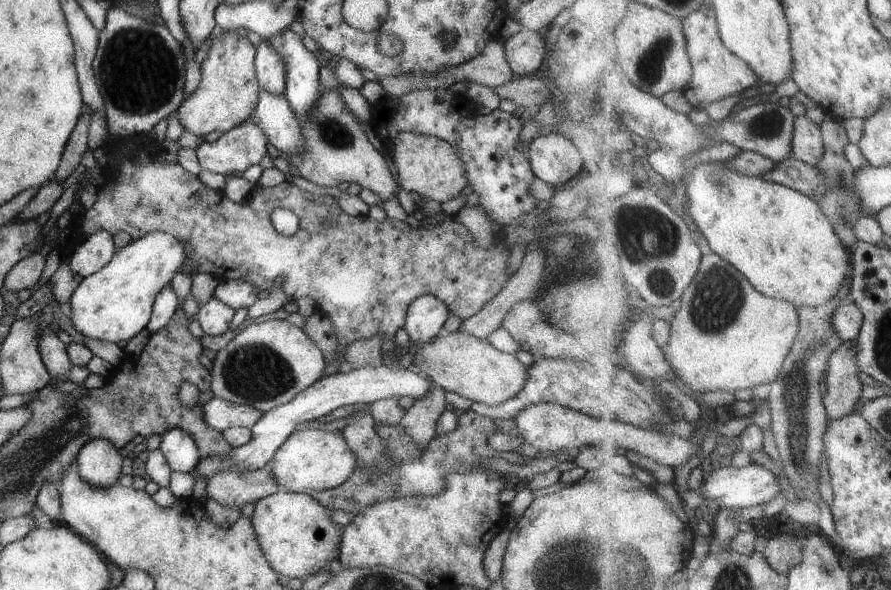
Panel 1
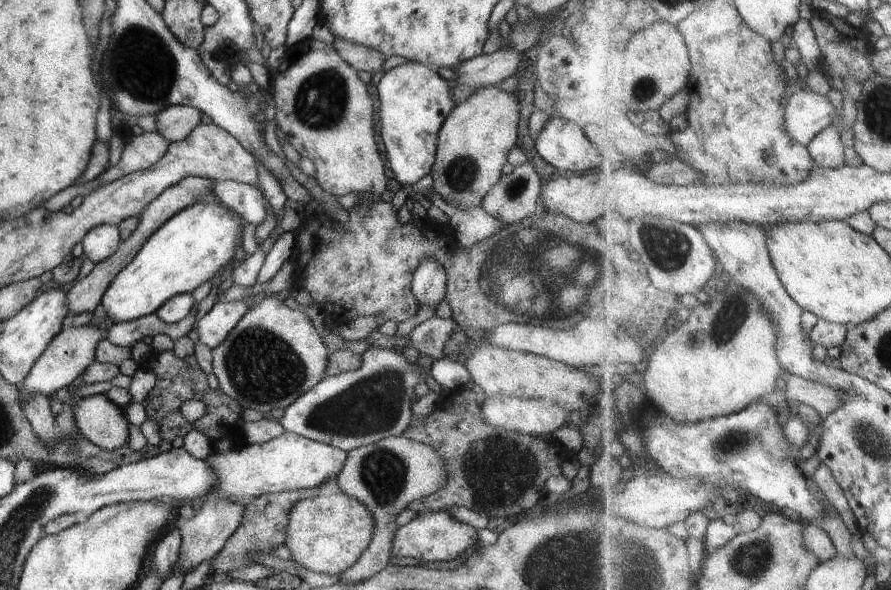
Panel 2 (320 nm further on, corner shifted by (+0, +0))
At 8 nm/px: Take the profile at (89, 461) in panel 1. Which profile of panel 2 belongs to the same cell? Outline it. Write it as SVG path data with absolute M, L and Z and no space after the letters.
M104 393L77 398L72 413L78 434L96 447L113 450L127 441L128 420L123 409L107 399Z

